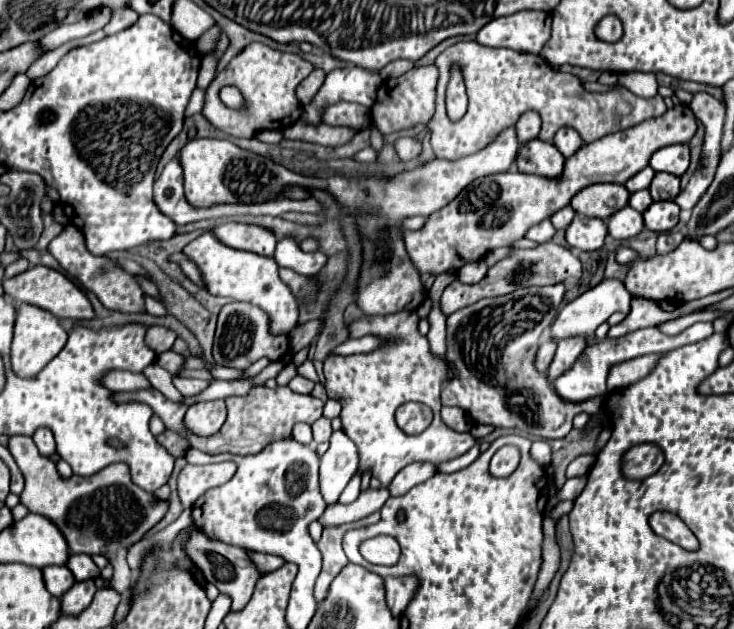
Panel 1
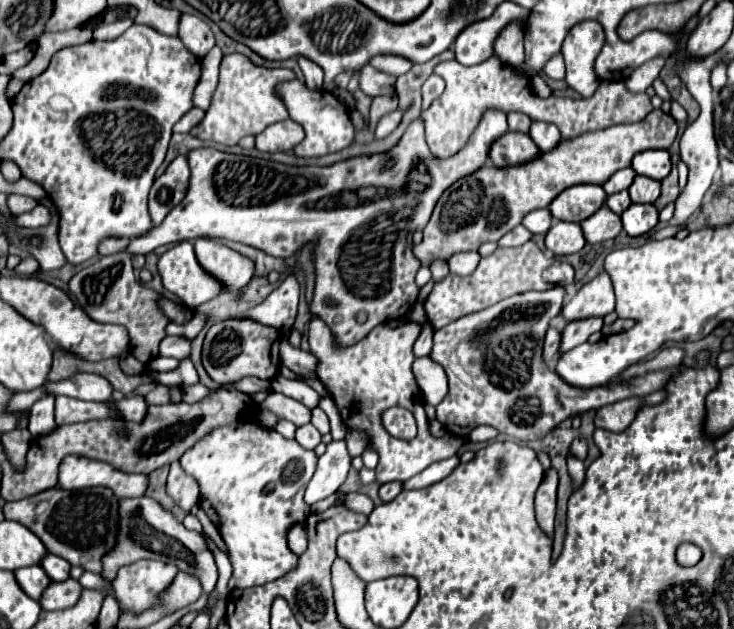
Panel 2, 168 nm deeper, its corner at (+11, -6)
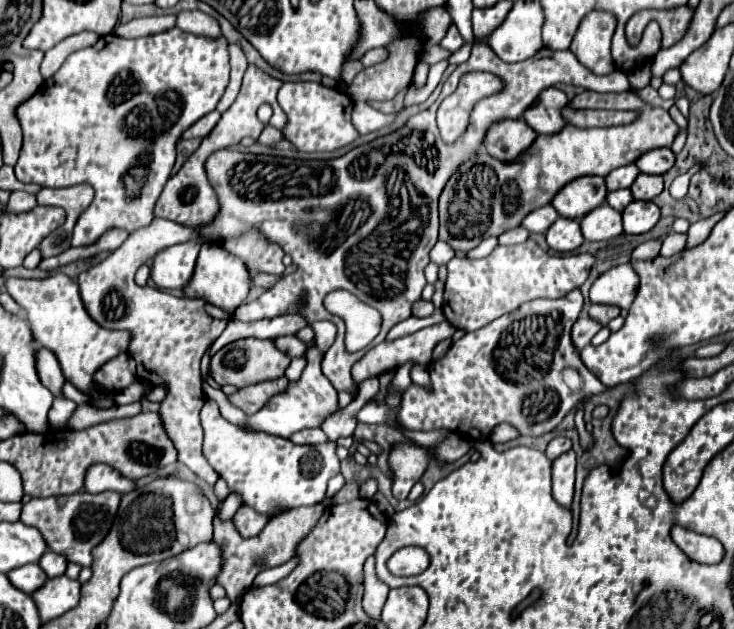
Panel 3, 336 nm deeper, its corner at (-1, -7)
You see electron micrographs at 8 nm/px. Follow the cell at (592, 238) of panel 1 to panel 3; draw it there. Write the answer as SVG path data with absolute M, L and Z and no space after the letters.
M558 217L546 233L546 243L554 251L560 251L560 253L568 253L568 251L578 249L584 243L584 237L580 233L580 223L576 219Z

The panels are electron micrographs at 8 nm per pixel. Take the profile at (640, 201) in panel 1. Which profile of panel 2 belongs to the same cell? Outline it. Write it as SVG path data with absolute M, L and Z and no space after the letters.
M622 190L622 192L616 192L616 194L610 194L610 196L606 198L606 206L608 206L612 212L616 212L616 214L624 212L630 204L632 204L632 202L630 202L630 196L628 196L628 190Z

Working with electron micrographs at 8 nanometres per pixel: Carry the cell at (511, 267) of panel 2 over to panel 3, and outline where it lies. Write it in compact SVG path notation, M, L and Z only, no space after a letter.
M532 239L512 247L498 245L484 259L454 257L448 263L442 311L452 327L462 331L476 331L496 317L518 309L526 301L538 297L564 297L568 291L580 287L588 279L592 265L592 255L548 255Z

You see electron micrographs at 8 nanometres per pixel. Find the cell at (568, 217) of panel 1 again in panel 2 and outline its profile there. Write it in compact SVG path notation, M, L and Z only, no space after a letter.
M544 208L544 210L532 210L530 214L524 216L522 224L524 224L532 234L546 234L548 228L552 226L552 214L548 212L548 208Z

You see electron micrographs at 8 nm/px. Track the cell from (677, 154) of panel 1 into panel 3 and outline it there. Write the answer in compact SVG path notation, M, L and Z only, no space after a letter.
M652 149L648 153L644 153L638 161L636 161L636 167L642 171L642 173L648 173L648 175L664 175L672 169L674 165L674 151L672 149Z

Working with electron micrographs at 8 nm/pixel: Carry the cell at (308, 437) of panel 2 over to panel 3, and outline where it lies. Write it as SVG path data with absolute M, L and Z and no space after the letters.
M314 427L314 429L302 429L298 433L294 433L290 437L294 443L298 445L304 445L304 443L328 443L330 439L324 437L324 431L320 427Z

